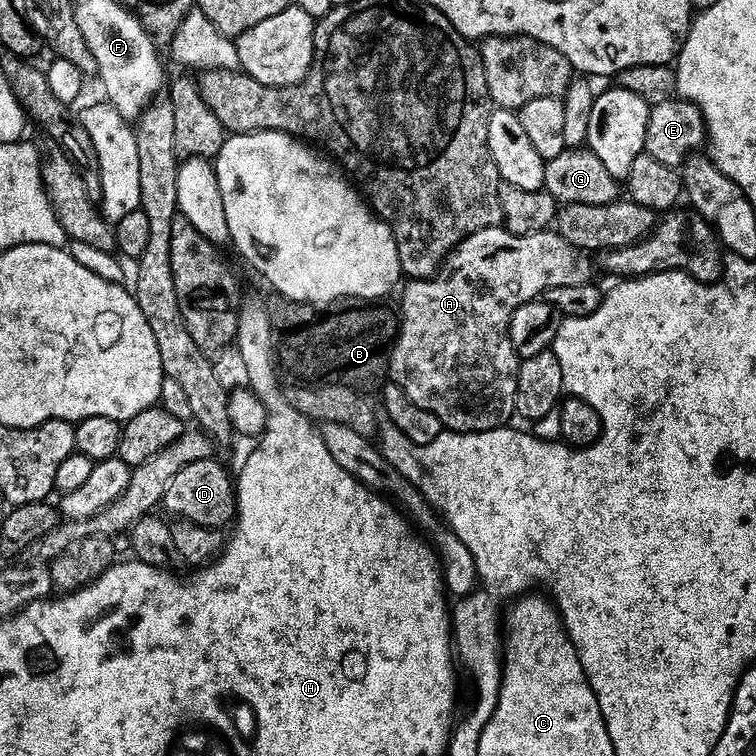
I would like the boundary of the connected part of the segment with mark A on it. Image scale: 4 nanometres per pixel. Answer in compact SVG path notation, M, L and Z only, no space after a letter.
M497 226L495 228L487 228L486 230L478 230L474 234L470 234L449 252L448 257L441 264L439 272L434 273L432 276L427 276L425 280L409 279L407 281L408 285L405 286L404 293L400 296L400 308L398 307L396 343L392 345L392 357L388 360L388 376L391 383L397 384L402 390L406 390L406 398L410 398L410 402L415 402L417 406L422 406L422 410L430 410L430 414L438 414L438 418L444 423L447 431L463 432L465 434L495 433L497 431L495 428L502 427L508 419L513 418L516 411L515 391L518 385L518 370L521 357L517 356L508 333L510 318L514 314L514 310L518 310L518 306L522 306L526 302L537 299L547 288L593 283L592 264L594 268L594 260L591 255L585 254L581 249L574 246L570 246L570 242L566 242L566 238L562 238L554 230L519 236L509 232L503 226Z

